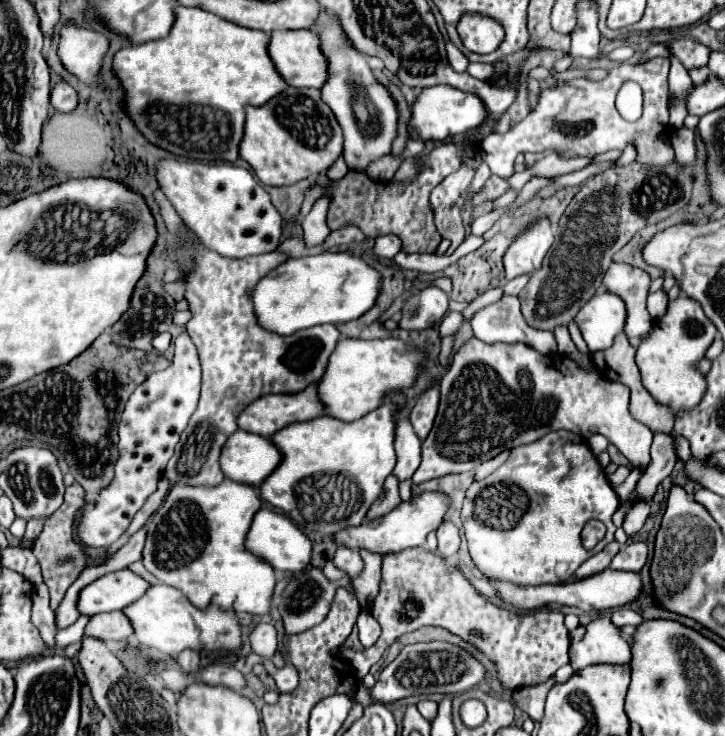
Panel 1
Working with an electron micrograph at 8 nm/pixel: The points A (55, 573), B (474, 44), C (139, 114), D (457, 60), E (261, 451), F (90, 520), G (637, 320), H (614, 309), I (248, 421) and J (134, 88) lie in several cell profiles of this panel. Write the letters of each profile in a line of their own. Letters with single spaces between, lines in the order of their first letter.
A
B
C J
D
E
F
G
H
I

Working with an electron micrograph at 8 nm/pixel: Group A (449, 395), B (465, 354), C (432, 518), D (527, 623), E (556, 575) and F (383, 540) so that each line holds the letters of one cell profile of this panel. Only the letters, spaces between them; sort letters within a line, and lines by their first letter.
A B
C F
D
E

